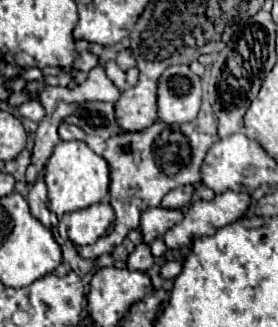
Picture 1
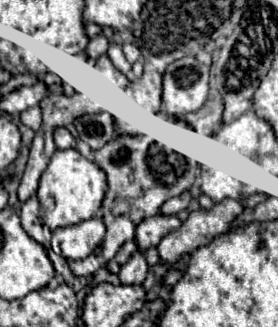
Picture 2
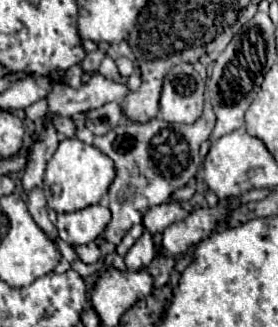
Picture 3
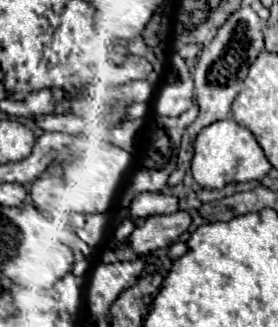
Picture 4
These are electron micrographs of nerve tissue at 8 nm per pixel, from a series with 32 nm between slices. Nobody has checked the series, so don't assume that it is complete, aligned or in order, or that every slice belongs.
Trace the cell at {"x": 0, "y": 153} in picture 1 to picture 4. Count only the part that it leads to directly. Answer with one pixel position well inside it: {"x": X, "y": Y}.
{"x": 9, "y": 141}

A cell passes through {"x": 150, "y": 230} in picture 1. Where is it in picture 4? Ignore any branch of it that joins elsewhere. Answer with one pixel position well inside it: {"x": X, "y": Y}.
{"x": 150, "y": 204}

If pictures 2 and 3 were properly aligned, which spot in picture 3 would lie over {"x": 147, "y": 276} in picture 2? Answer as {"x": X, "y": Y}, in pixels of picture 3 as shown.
{"x": 153, "y": 263}

